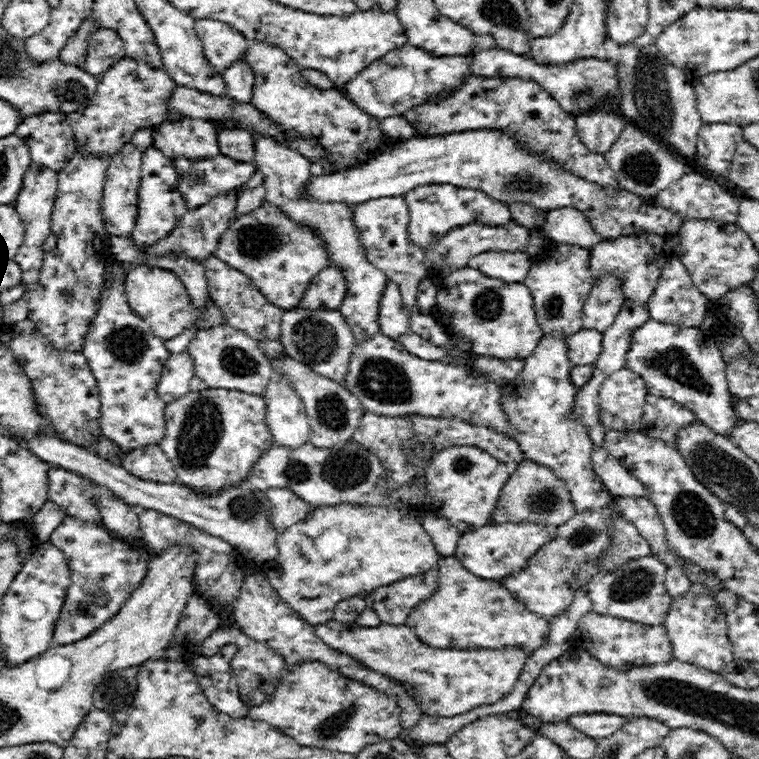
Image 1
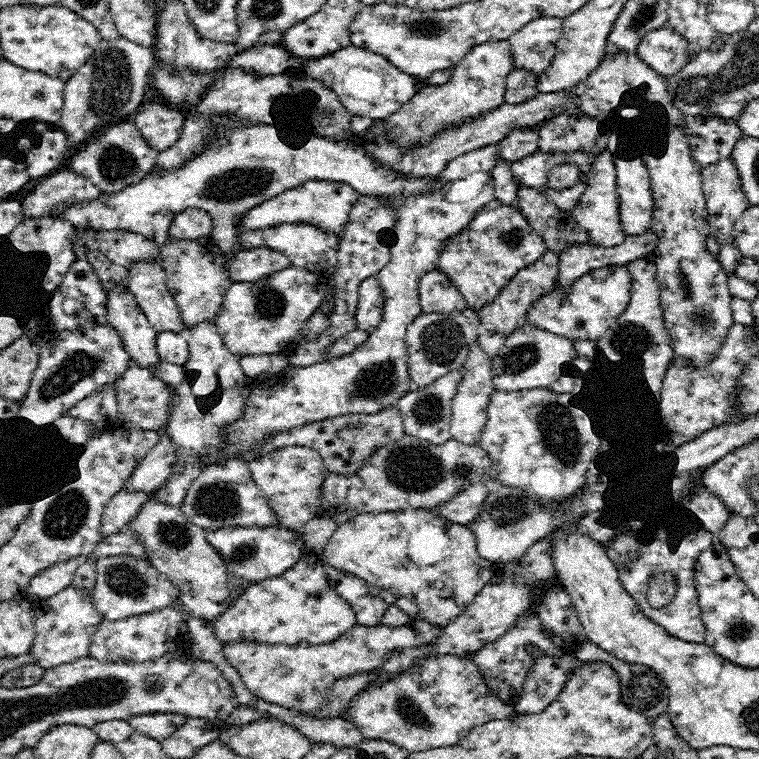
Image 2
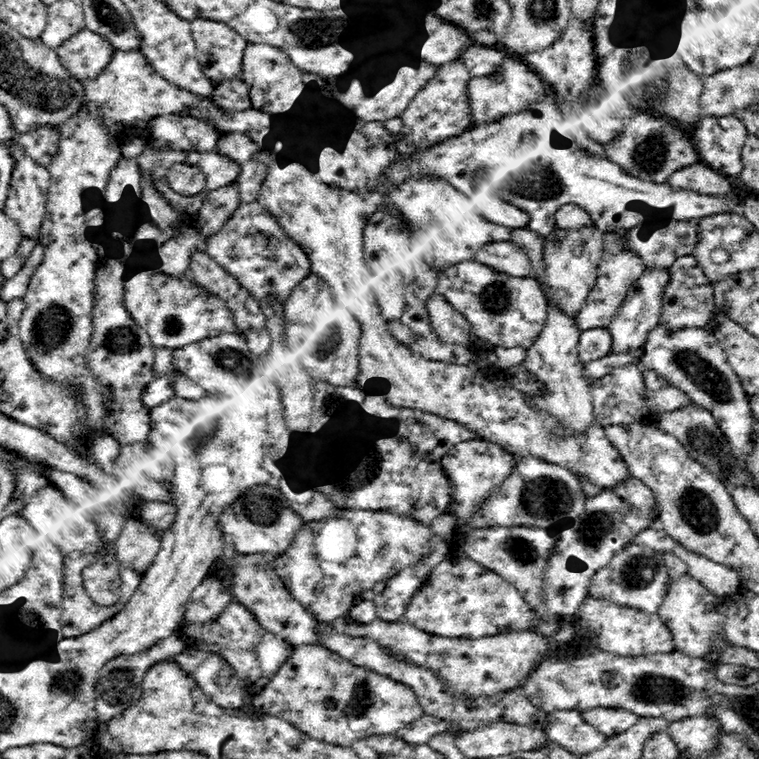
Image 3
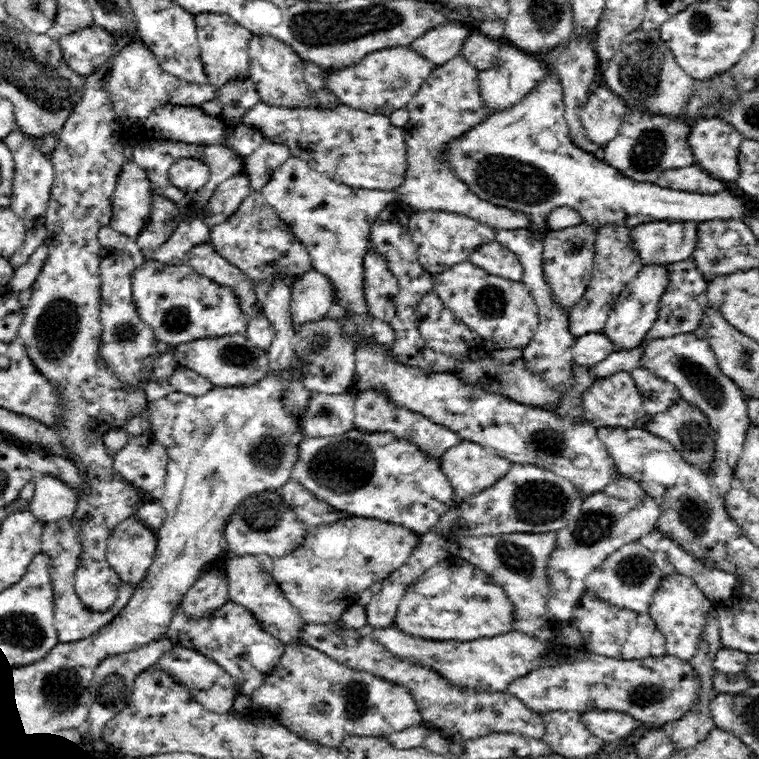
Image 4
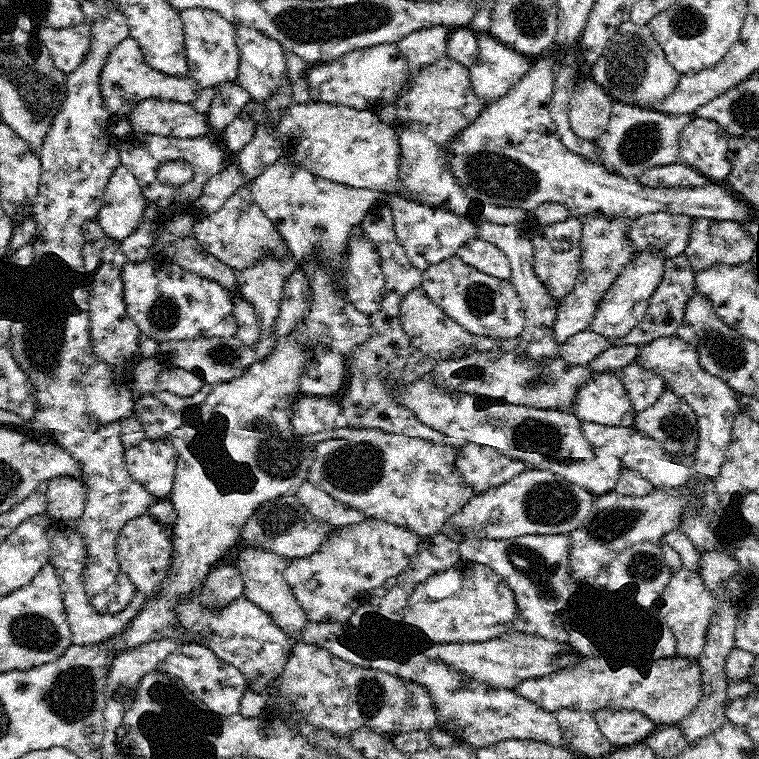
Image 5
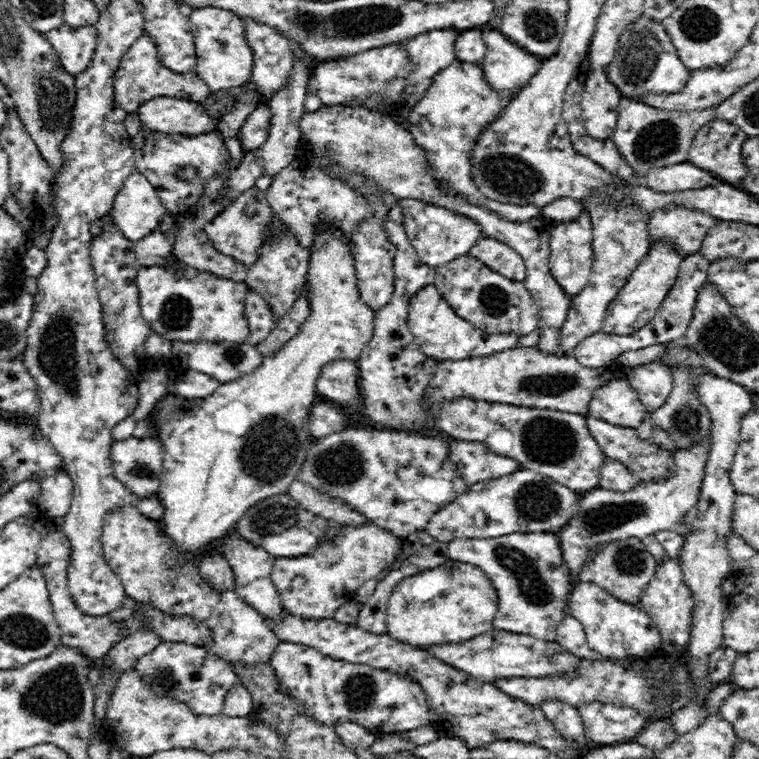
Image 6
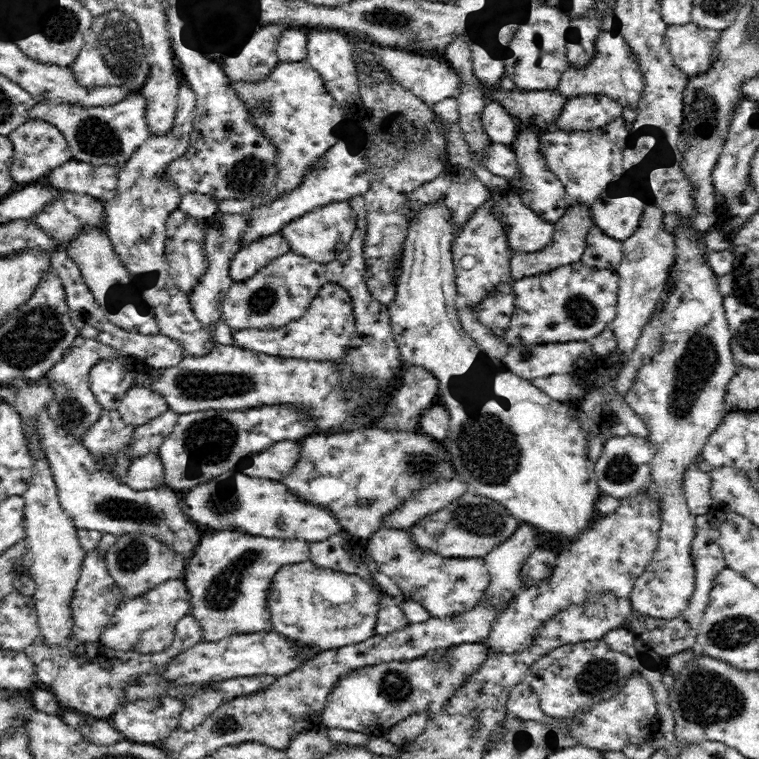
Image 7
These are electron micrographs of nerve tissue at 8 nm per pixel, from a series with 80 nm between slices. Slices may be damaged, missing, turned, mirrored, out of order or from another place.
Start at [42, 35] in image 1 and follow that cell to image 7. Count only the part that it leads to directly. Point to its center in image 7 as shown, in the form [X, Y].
[675, 4]

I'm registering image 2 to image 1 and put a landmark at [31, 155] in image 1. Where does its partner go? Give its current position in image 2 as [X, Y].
[727, 155]

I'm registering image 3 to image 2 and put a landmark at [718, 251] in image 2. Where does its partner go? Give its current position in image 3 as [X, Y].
[34, 255]

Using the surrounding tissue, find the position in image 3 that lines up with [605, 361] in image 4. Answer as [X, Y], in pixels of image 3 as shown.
[611, 357]

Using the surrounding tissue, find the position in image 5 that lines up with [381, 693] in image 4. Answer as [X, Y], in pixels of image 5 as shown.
[393, 694]

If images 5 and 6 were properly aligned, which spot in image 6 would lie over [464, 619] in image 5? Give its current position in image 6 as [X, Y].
[452, 618]

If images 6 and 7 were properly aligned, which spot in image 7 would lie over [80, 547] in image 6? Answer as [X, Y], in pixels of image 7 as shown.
[678, 547]

